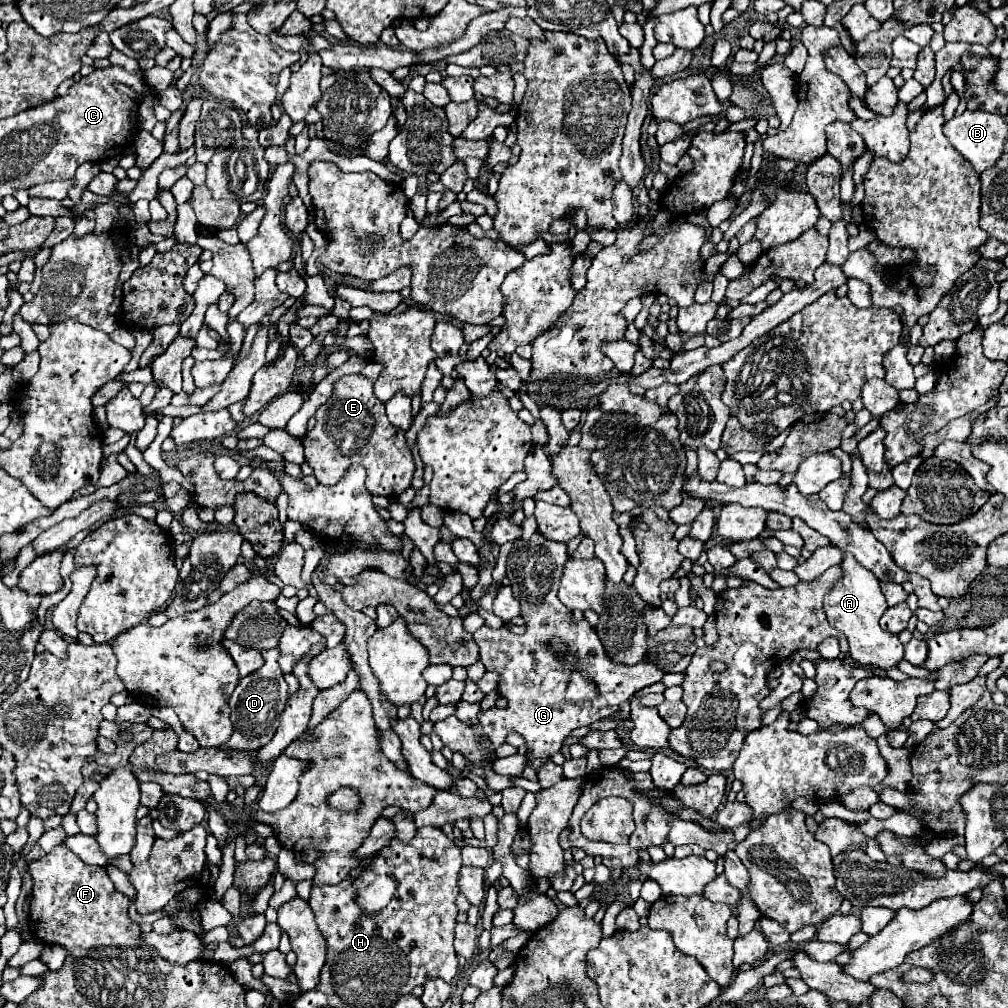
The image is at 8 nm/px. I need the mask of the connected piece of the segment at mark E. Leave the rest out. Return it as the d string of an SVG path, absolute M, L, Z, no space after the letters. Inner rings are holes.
M350 374L336 380L332 396L316 410L316 426L306 432L302 444L306 450L306 462L314 468L319 484L337 484L348 466L356 462L366 468L366 486L374 496L396 498L410 486L416 466L404 432L388 422L384 404L374 396L372 386L374 382L362 374Z

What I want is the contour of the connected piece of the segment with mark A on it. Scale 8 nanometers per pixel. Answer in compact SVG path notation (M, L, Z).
M846 552L840 568L842 568L842 576L836 580L832 590L824 596L824 614L830 626L836 626L836 630L844 632L850 644L850 656L856 664L862 664L866 668L878 668L878 670L888 670L896 666L904 656L904 646L896 634L882 630L878 624L880 616L888 608L880 592L880 582L874 580L874 574L862 568Z

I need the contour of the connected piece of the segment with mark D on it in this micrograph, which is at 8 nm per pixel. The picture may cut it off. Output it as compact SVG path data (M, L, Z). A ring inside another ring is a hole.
M278 648L266 650L266 652L262 652L262 656L264 656L264 666L258 672L242 678L238 682L234 694L230 696L232 726L234 726L234 734L228 740L230 750L254 752L254 750L260 750L262 746L266 746L278 728L280 714L288 700L288 684L284 682L284 674L278 666L280 650Z

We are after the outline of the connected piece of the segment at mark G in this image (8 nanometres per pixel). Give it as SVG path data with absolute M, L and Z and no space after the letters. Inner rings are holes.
M534 532L530 540L516 540L508 554L506 578L514 588L514 596L520 600L520 616L526 620L526 632L516 636L504 626L500 630L482 626L472 634L480 648L482 664L488 672L496 672L500 676L498 692L508 700L508 708L480 712L476 726L464 724L456 716L434 722L434 732L440 736L444 746L452 752L460 752L468 764L497 760L496 749L506 741L510 732L516 732L526 738L526 746L532 750L528 754L528 764L538 770L550 754L560 750L564 738L572 730L590 726L602 718L610 718L634 692L660 682L664 676L664 672L648 662L636 666L612 662L594 628L586 620L572 620L572 612L566 610L566 606L556 598L566 560L566 544L546 540L540 532ZM574 664L582 664L582 672L598 684L598 700L583 701L581 704L566 700L566 684L570 682L570 668L574 668ZM480 738L490 740L488 754L492 756L482 756Z

